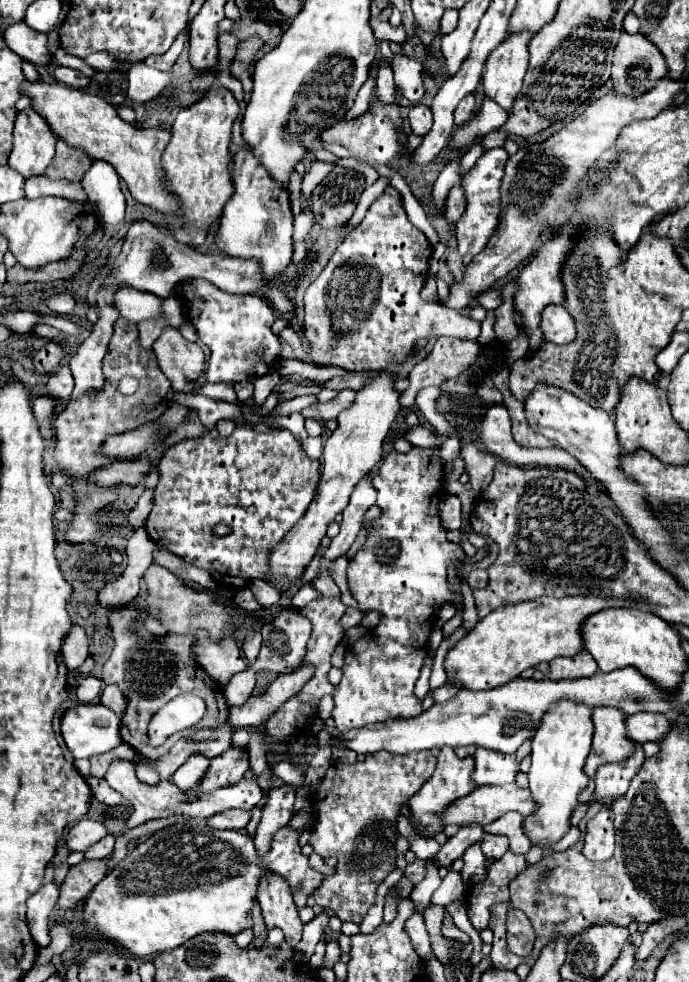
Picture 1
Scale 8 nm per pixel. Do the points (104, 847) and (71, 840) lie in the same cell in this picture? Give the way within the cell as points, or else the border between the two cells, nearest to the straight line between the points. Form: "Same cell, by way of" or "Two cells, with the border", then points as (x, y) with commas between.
Two cells, with the border (84, 852), (88, 850), (88, 847), (90, 847), (91, 844), (97, 843), (98, 841), (100, 841), (100, 839), (103, 839), (107, 834), (109, 834)

